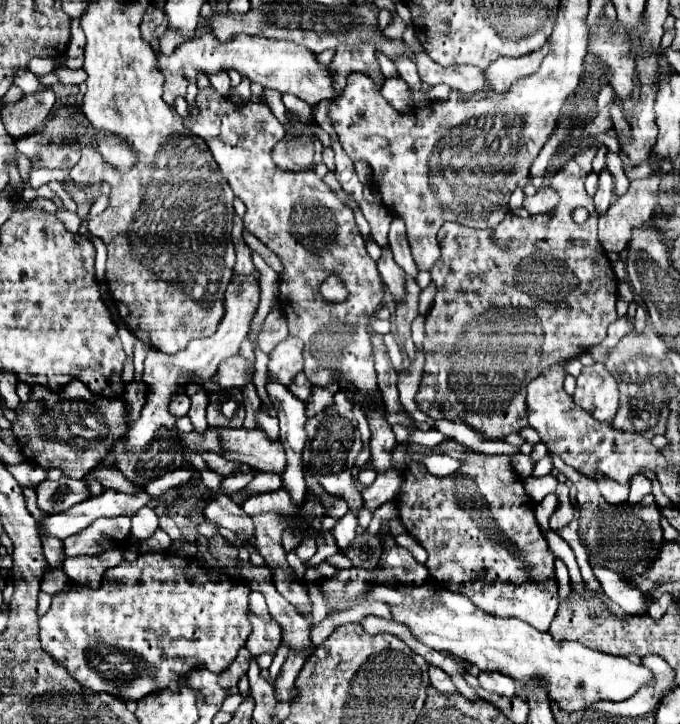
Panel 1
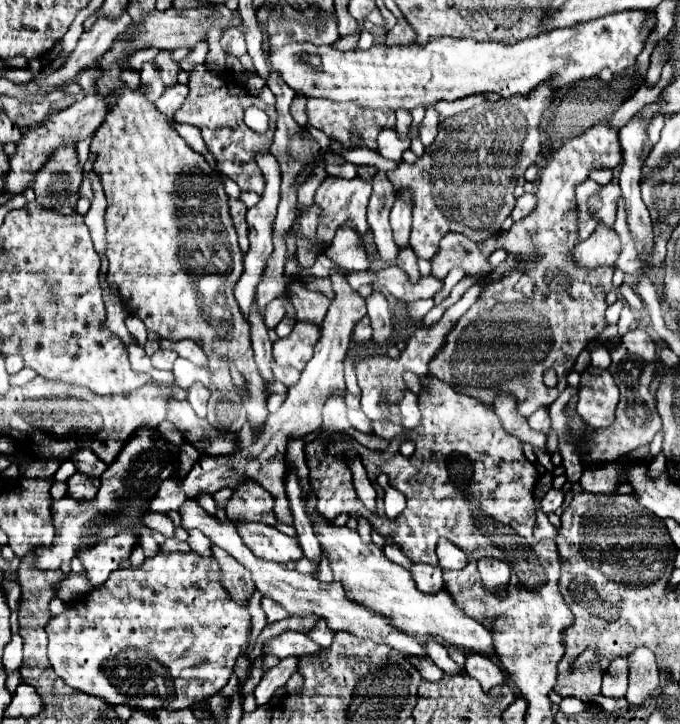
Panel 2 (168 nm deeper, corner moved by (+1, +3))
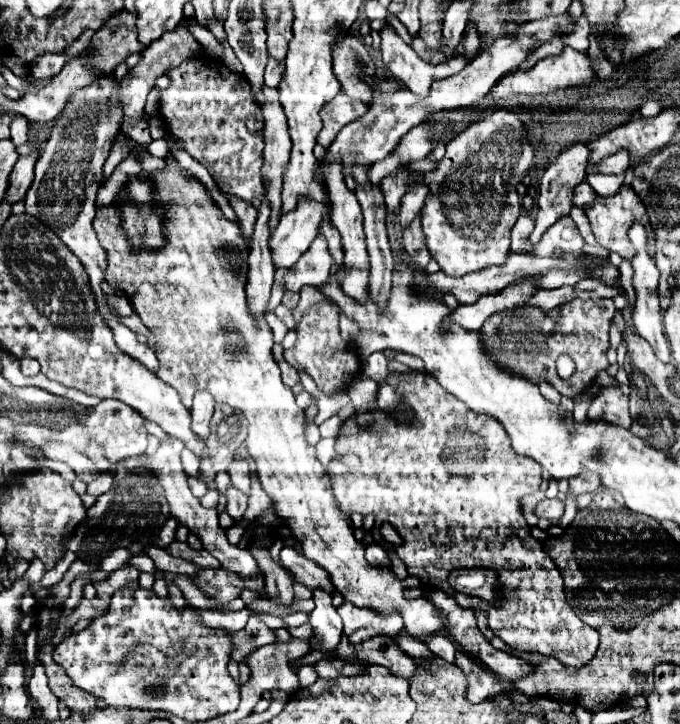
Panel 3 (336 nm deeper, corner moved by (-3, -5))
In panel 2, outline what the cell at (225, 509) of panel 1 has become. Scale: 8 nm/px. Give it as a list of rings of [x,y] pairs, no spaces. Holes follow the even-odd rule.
[[[237,522],[237,528],[245,544],[255,552],[255,556],[261,556],[263,560],[287,564],[303,558],[297,538],[281,534],[275,526],[267,526],[261,522]]]

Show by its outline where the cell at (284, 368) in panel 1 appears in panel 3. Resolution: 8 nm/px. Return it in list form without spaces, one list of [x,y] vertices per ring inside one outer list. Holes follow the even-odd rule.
[[[329,302],[313,306],[301,318],[301,322],[297,324],[297,344],[291,350],[285,350],[285,360],[297,370],[305,370],[313,378],[313,382],[327,394],[345,388],[355,378],[361,366],[361,360],[355,356],[353,348],[343,342],[339,334],[339,312]]]

